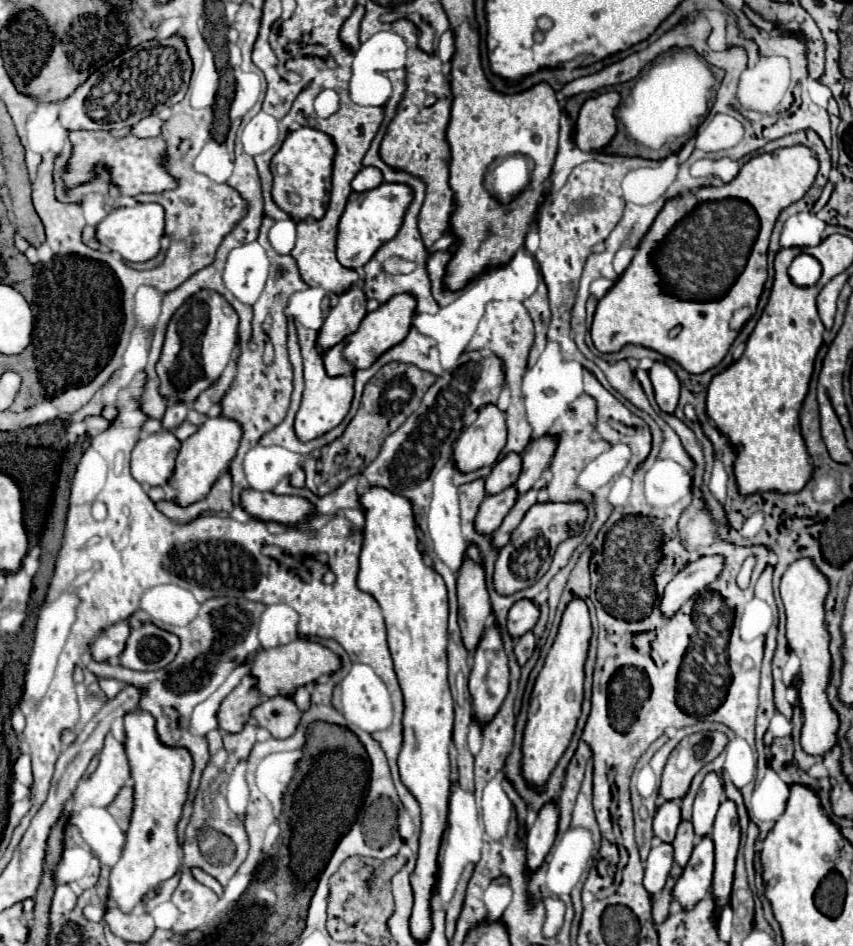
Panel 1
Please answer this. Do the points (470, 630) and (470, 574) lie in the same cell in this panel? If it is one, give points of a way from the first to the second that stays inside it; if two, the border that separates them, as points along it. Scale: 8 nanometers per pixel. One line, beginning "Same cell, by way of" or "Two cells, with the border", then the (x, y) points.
Same cell, by way of (469, 602)

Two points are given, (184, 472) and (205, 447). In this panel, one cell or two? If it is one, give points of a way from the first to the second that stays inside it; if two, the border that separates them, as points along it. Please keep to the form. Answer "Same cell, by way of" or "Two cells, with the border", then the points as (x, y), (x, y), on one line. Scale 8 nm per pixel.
Same cell, by way of (195, 460)

